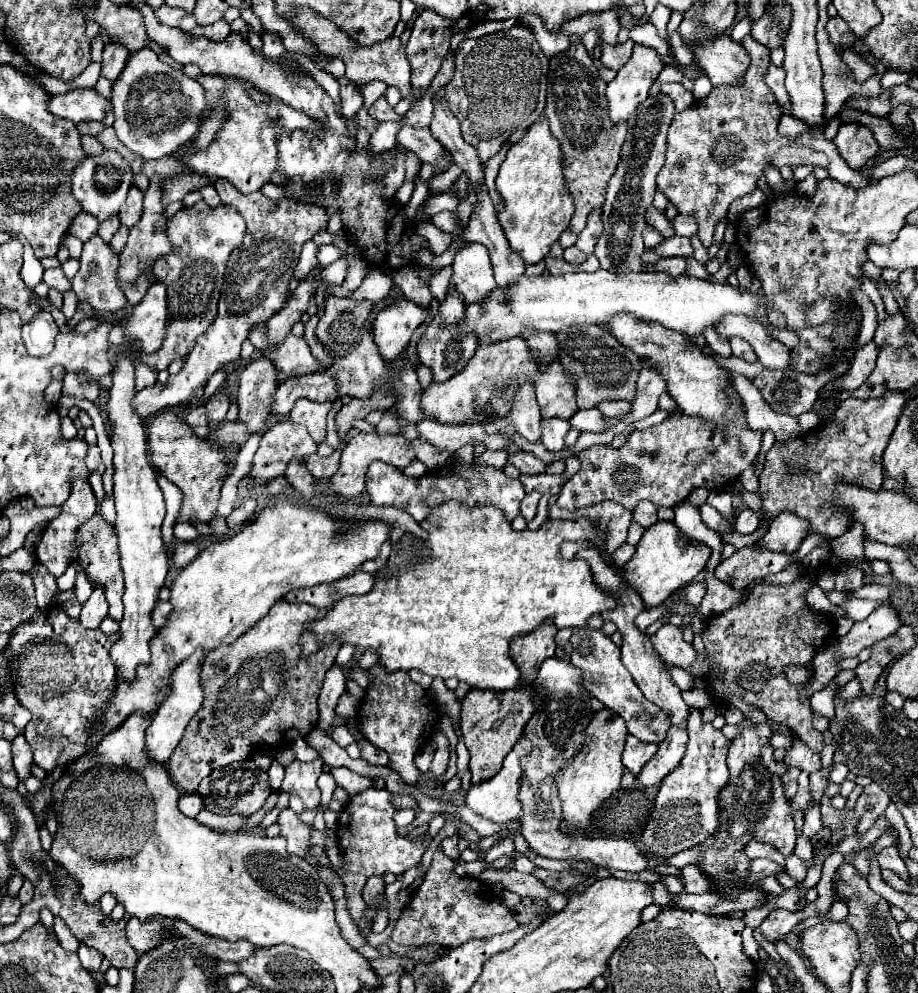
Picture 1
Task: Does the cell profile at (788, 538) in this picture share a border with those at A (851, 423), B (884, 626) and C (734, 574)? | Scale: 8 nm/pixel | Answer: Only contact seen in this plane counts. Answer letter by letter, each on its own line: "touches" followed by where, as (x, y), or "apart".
A: touches (796, 514)
B: apart
C: touches (774, 550)

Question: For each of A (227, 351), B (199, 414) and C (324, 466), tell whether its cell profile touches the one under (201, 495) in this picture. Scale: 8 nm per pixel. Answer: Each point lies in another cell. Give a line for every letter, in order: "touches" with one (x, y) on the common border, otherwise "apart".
A: touches (158, 412)
B: touches (187, 423)
C: apart

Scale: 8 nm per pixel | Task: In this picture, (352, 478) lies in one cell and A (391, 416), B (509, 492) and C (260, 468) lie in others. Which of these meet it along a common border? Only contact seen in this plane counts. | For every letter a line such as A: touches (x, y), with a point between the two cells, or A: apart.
A: touches (386, 433)
B: touches (383, 462)
C: apart

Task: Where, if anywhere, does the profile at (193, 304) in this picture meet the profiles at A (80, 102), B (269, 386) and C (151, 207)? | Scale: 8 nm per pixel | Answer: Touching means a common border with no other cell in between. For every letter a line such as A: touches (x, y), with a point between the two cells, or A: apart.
A: apart
B: apart
C: touches (170, 241)

